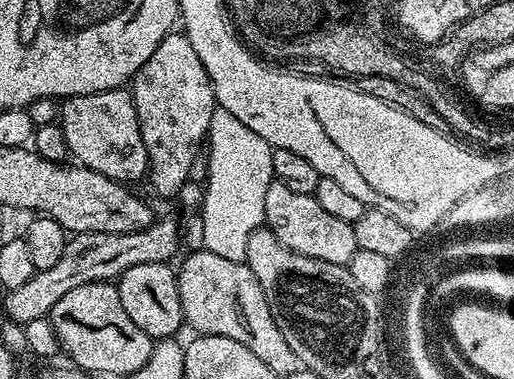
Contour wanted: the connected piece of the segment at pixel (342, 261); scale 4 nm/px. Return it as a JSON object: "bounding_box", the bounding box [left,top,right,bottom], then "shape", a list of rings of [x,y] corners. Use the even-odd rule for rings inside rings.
{"bounding_box":[264,181,358,267],"shape":[[[274,181],[265,194],[264,213],[265,226],[276,233],[280,245],[296,253],[304,253],[304,257],[316,257],[316,261],[328,261],[332,265],[345,267],[358,251],[354,224],[331,217],[313,195],[295,193],[293,189]]]}

